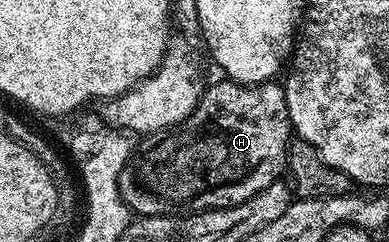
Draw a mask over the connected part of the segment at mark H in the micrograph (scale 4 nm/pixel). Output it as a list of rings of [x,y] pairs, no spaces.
[[[232,80],[220,81],[214,84],[213,90],[206,89],[202,93],[191,116],[184,118],[178,126],[146,137],[142,141],[145,143],[136,147],[135,156],[130,158],[119,179],[121,196],[134,215],[194,214],[200,210],[234,206],[255,196],[255,192],[263,192],[263,188],[282,177],[281,169],[286,169],[291,153],[291,127],[284,85],[273,80],[255,86]]]

